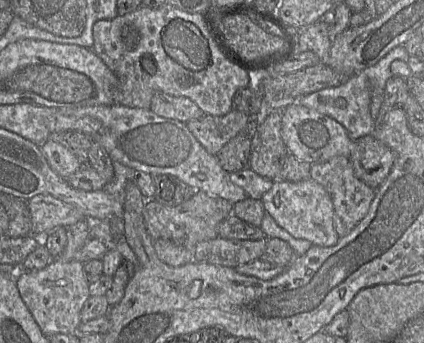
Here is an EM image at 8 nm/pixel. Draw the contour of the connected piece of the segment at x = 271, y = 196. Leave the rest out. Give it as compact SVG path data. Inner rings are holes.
M311 177L298 182L276 180L261 201L266 213L294 238L305 239L312 245L321 247L333 246L338 242L331 197L325 188Z

